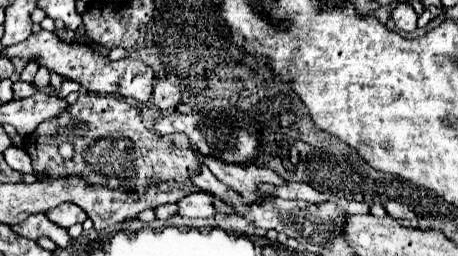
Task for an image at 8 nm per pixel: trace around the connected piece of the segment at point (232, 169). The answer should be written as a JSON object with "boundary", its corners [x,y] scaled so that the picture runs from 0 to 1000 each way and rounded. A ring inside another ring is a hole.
{"boundary":[[[428,598],[428,613],[437,637],[454,645],[454,660],[476,691],[476,707],[485,707],[493,730],[511,738],[515,754],[524,754],[541,793],[581,777],[581,754],[563,746],[568,715],[590,715],[603,730],[624,723],[624,707],[585,652],[502,645],[502,637],[485,637],[480,621],[467,621],[467,613],[445,613],[437,598]]]}

